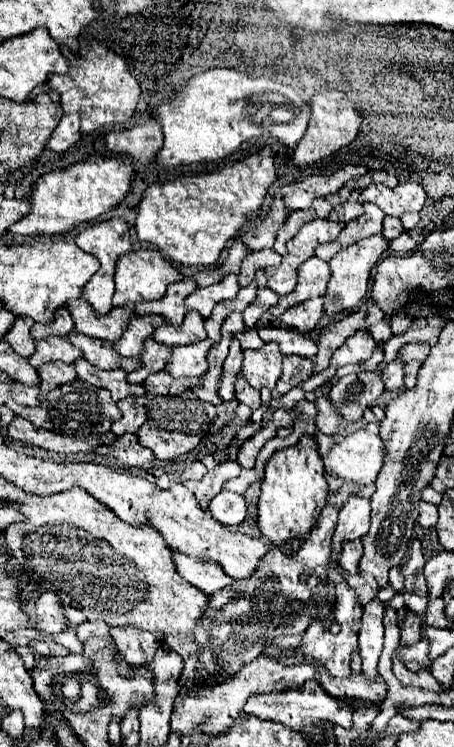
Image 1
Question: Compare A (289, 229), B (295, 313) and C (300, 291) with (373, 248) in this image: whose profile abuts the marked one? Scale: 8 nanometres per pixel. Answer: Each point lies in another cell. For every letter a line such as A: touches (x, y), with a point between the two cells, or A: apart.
A: apart
B: touches (322, 307)
C: touches (328, 280)

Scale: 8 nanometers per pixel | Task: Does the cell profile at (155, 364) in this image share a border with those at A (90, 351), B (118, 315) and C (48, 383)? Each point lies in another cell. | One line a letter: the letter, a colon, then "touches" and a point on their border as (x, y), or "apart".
A: touches (137, 367)
B: apart
C: apart

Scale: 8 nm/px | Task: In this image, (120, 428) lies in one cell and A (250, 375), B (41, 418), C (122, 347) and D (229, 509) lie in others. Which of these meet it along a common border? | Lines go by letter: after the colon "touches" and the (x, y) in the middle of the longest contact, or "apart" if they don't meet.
A: apart
B: touches (118, 418)
C: apart
D: apart

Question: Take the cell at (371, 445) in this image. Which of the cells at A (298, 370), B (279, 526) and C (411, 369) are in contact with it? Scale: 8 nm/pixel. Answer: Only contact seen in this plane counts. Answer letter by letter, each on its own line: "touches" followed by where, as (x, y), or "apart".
A: apart
B: touches (322, 464)
C: apart

